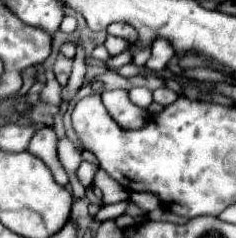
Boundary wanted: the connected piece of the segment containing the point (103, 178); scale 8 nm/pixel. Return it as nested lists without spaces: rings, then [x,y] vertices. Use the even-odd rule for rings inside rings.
[[[97,171],[95,173],[93,185],[103,191],[103,203],[105,205],[129,199],[129,191],[125,187],[121,187],[117,181],[113,181],[109,175],[105,175],[105,171]]]

